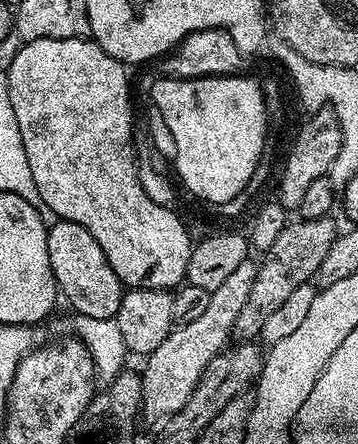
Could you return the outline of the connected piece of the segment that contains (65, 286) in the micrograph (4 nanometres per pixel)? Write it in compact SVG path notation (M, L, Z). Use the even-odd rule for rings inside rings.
M58 220L48 227L48 251L59 293L63 301L65 298L77 310L75 313L79 317L94 320L116 317L126 287L114 268L110 268L110 260L106 260L106 252L102 252L98 240L94 240L82 224Z

